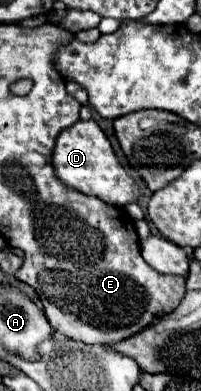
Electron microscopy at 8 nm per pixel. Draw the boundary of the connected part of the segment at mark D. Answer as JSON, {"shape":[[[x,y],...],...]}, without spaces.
{"shape":[[[94,118],[78,120],[74,126],[62,130],[56,140],[52,160],[54,160],[58,178],[64,184],[68,184],[88,196],[98,196],[104,202],[116,204],[116,206],[126,206],[128,202],[134,202],[140,196],[136,182],[128,176],[128,172],[118,162],[108,138],[104,136],[104,132],[100,130],[100,126],[96,124]]]}

